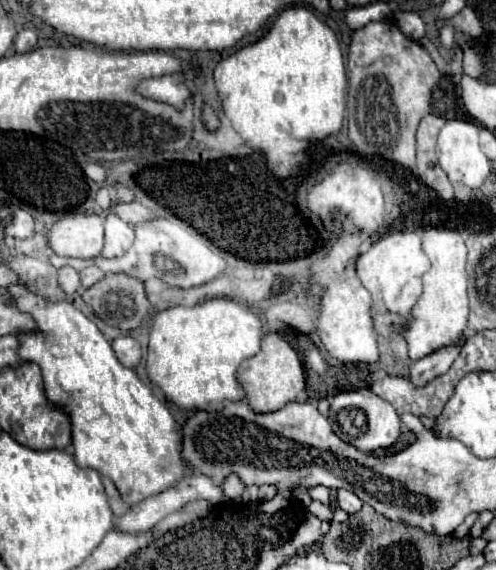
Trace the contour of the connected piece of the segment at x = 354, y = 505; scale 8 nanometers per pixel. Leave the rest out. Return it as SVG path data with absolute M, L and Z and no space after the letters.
M338 489L338 505L340 505L344 511L348 511L350 515L354 515L356 511L360 511L362 501L360 501L352 491L348 491L348 489Z

